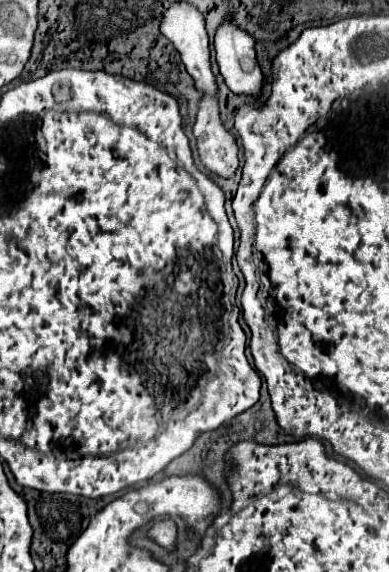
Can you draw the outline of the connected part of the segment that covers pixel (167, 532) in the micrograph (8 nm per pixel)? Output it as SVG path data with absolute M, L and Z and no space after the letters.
M163 519L163 521L157 521L153 525L153 529L149 531L149 535L163 547L167 549L173 549L175 547L175 539L177 539L177 525L175 521L171 519Z

